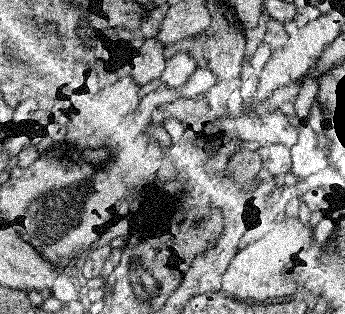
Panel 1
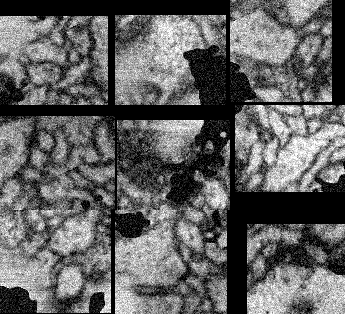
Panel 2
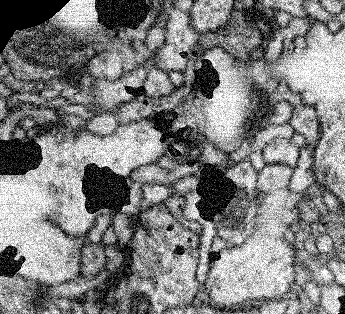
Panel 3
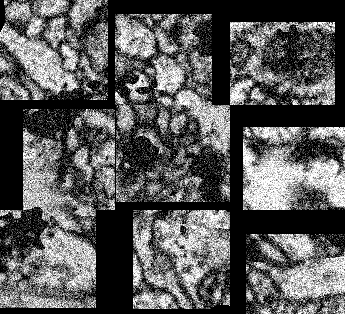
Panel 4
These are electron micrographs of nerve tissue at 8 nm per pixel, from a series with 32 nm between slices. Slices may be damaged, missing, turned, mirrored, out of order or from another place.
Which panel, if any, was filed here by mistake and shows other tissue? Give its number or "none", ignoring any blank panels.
none

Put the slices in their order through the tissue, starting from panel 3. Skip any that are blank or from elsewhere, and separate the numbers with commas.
3, 2, 4, 1

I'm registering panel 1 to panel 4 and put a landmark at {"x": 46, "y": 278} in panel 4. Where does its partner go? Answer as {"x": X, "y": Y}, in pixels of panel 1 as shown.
{"x": 281, "y": 286}

